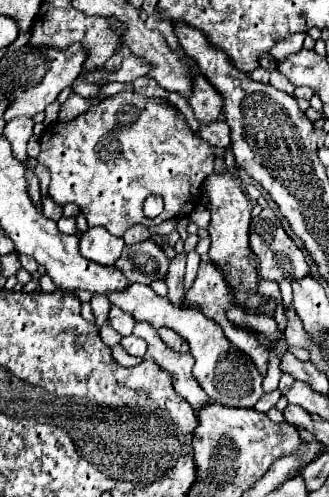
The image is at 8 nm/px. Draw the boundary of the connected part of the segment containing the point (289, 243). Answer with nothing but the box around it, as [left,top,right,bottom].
[250,207,310,281]

